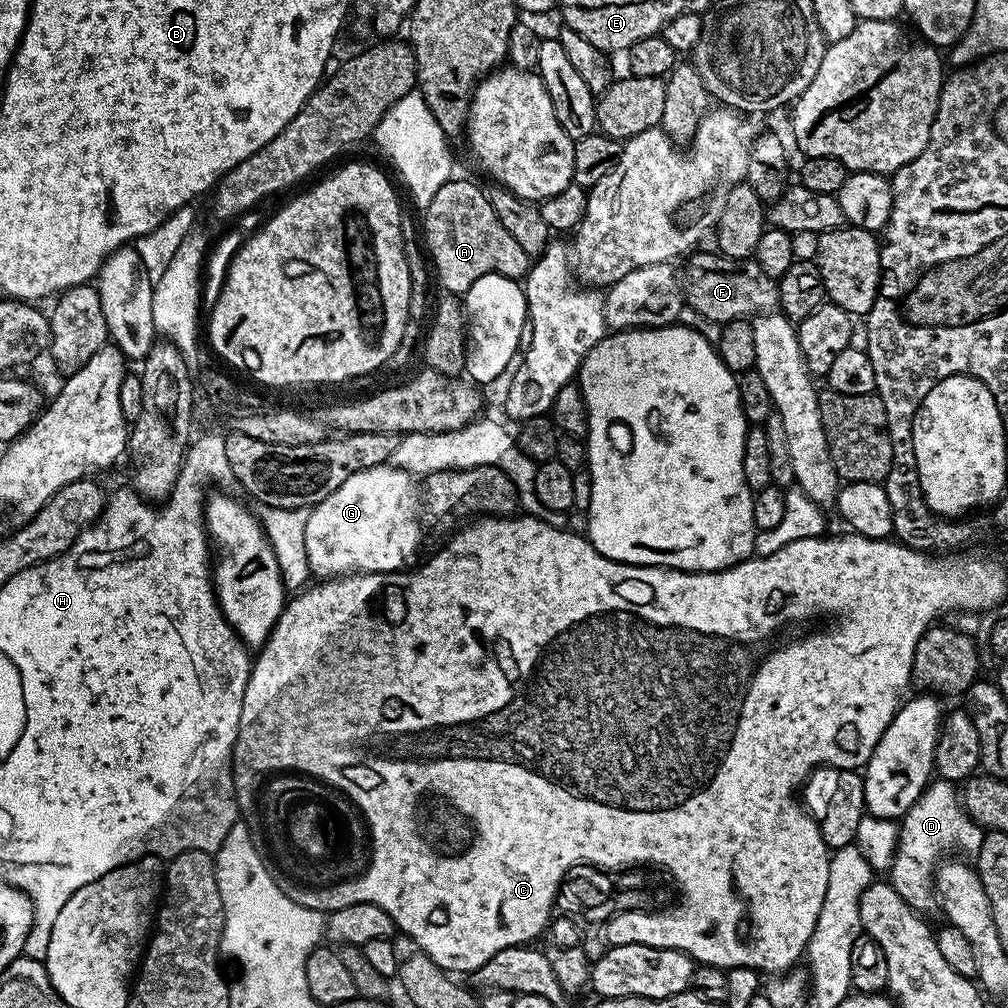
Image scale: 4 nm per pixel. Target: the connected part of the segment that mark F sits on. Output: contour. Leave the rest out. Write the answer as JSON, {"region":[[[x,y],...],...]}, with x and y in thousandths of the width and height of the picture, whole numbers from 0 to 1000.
{"region":[[[710,248],[694,249],[688,249],[682,255],[684,258],[679,270],[677,266],[677,293],[682,305],[690,309],[693,314],[709,323],[717,323],[725,317],[771,309],[774,301],[771,279],[762,275],[749,257],[728,259],[722,254],[715,254]]]}

